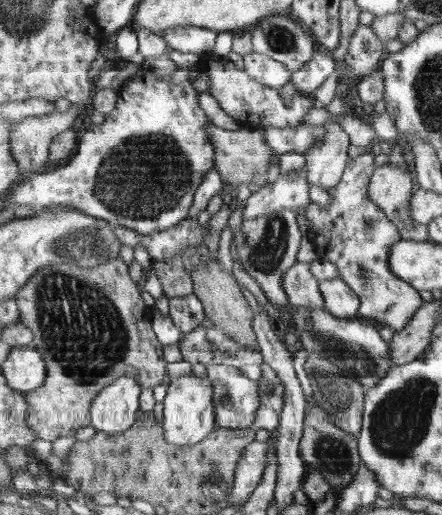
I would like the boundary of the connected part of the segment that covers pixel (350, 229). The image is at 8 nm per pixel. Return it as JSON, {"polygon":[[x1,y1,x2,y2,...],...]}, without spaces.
{"polygon":[[366,150,354,159,348,159,342,181,330,192,331,202,321,207,310,202,305,216,310,222,309,234,316,242,320,255,341,273,341,279,355,290,361,300,360,317,373,319,395,331,413,320,413,316,425,305,416,288,399,278,391,266,391,247,401,241,397,225,369,196,371,177,374,174,375,154]]}

